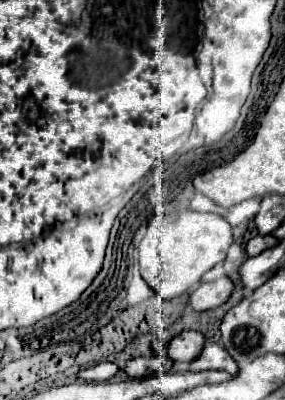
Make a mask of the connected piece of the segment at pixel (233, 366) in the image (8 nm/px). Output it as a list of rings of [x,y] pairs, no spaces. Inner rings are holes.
[[[207,341],[201,357],[197,357],[197,361],[193,361],[189,365],[191,371],[205,371],[205,369],[223,369],[227,373],[231,373],[233,377],[239,373],[237,361],[219,345],[219,343],[211,343]]]

